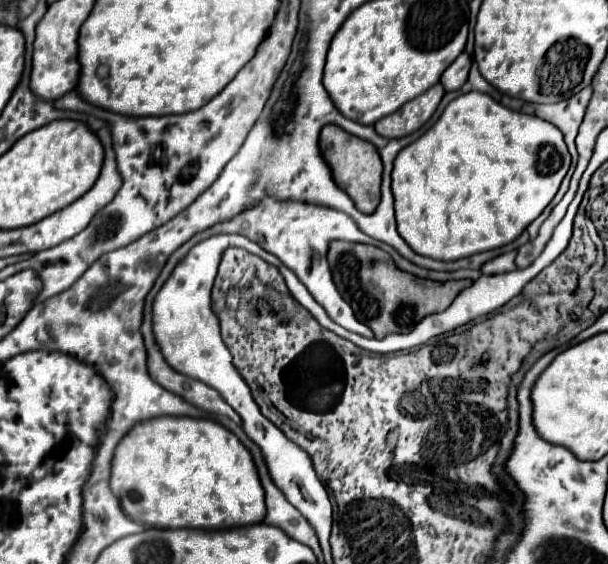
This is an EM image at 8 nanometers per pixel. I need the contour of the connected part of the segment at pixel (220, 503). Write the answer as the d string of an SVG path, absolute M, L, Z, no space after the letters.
M158 417L150 421L142 421L136 425L116 447L114 461L112 461L112 477L110 477L110 489L118 497L122 511L136 523L144 525L146 529L158 527L158 529L206 529L206 531L224 531L224 529L234 529L234 527L248 527L248 525L258 525L264 521L266 507L264 507L264 489L258 479L256 465L252 461L250 451L238 441L238 437L222 427L220 423L206 421L206 419L192 419L192 417Z

